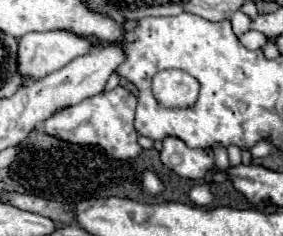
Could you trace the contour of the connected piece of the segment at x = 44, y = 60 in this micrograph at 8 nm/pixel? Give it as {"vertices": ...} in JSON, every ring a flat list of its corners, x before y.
{"vertices":[[70,31,26,33,18,41,18,71,28,83,62,69,74,57,94,49,94,39,78,37]]}

